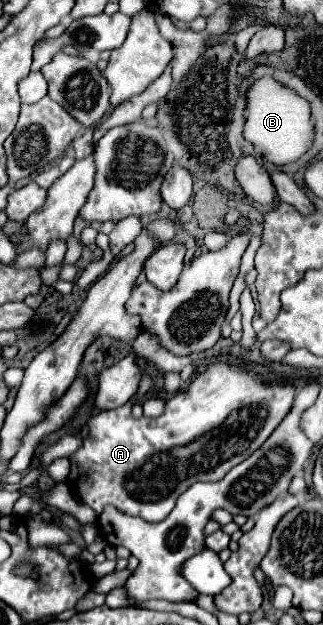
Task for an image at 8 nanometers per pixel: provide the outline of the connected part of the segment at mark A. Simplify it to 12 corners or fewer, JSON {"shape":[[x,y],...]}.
{"shape":[[215,362],[167,430],[133,397],[89,418],[67,486],[159,522],[289,414],[293,386]]}

